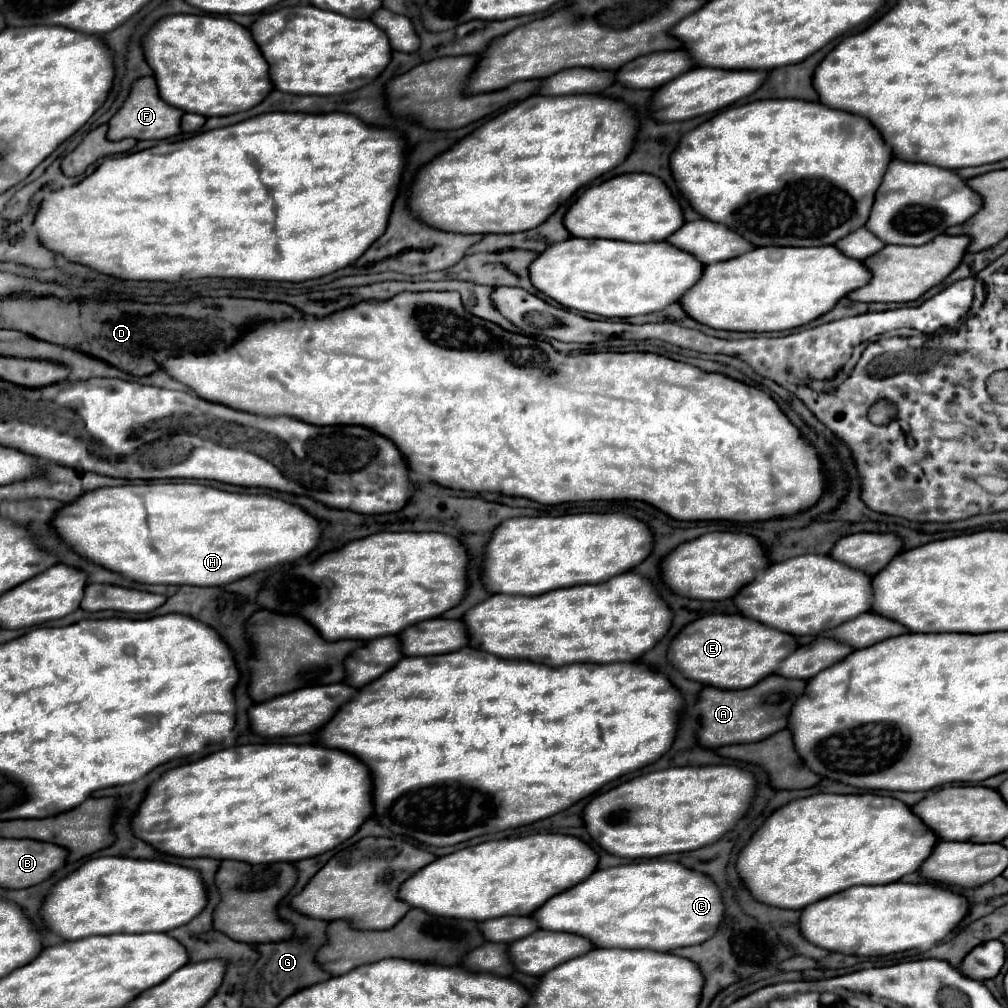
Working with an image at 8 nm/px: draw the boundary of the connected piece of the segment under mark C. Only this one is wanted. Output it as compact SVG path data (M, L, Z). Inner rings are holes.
M660 858L596 870L594 876L570 888L568 892L554 896L554 900L548 900L534 914L540 928L580 934L598 944L598 948L618 946L618 948L650 948L662 952L706 942L716 934L716 930L724 922L724 916L726 916L726 906L722 890L710 876L698 870L690 870L680 862L670 862Z

